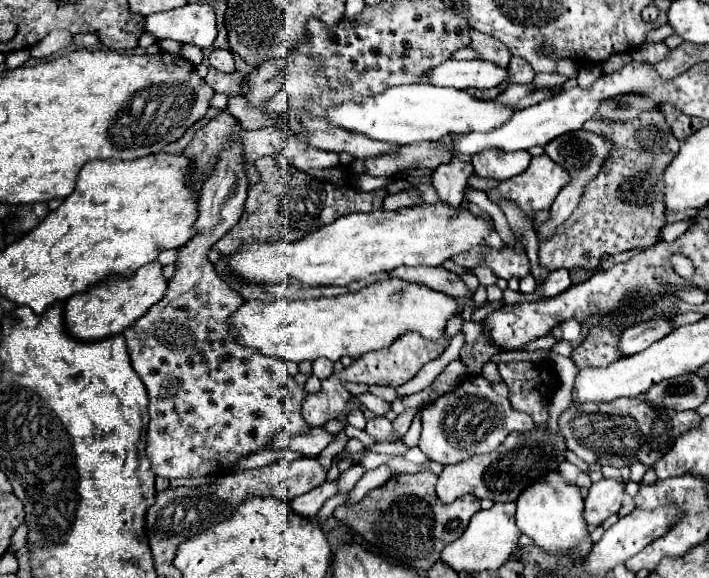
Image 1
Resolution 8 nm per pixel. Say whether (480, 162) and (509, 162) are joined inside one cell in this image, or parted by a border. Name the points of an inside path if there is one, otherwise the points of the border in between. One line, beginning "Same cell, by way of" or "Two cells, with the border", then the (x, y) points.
Same cell, by way of (494, 162)

